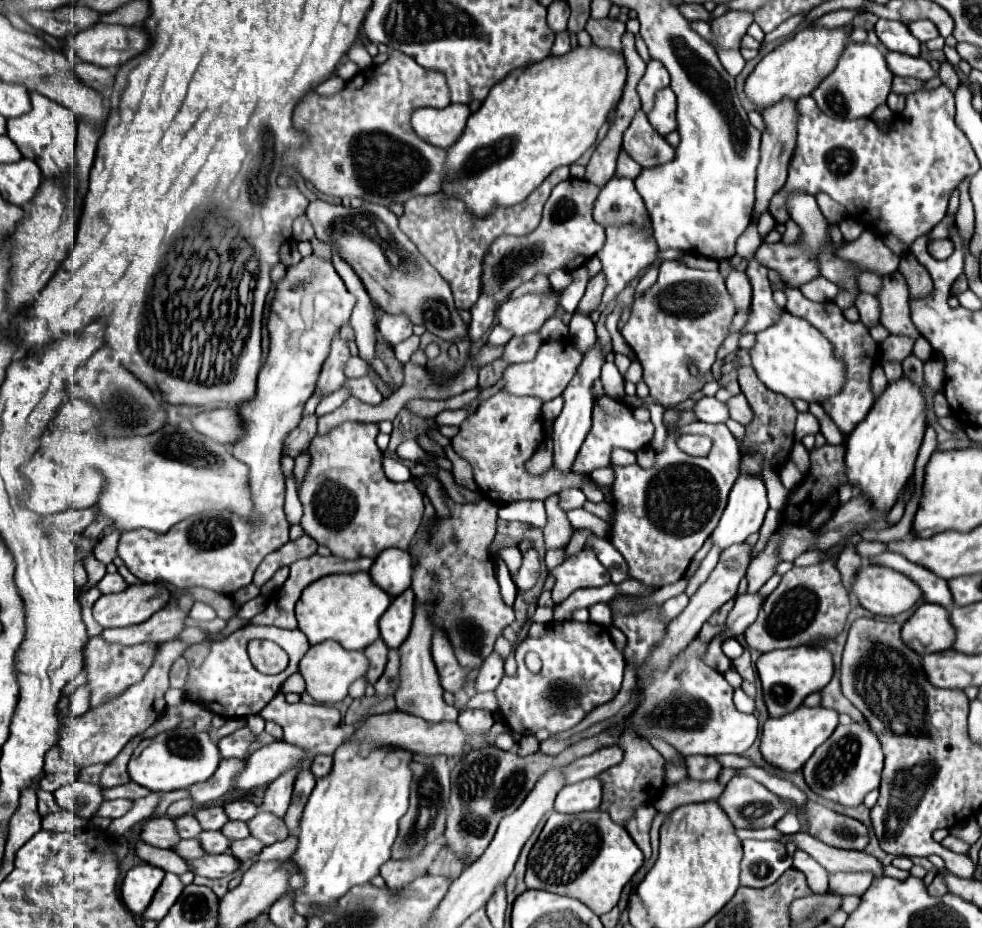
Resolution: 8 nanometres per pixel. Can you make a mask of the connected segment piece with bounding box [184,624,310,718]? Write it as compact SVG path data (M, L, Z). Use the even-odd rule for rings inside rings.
M248 624L248 626L232 632L228 638L216 640L210 648L210 654L198 668L190 666L186 686L184 686L186 698L190 702L204 704L208 710L212 710L214 714L218 714L222 718L244 718L250 714L260 714L262 708L280 692L284 680L298 670L298 662L308 652L308 648L310 648L310 644L300 630L282 630L276 626ZM256 638L272 640L272 642L280 644L282 650L286 650L286 654L290 656L290 662L284 672L280 672L276 676L266 676L252 666L246 646L250 640L256 640Z

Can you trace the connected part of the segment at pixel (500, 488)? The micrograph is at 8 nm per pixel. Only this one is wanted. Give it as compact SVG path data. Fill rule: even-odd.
M496 392L492 398L480 404L480 408L460 424L460 432L452 438L452 448L462 456L474 474L474 482L482 490L482 496L492 502L514 502L514 500L546 500L550 494L560 492L566 486L566 476L550 468L544 476L532 478L524 470L524 462L532 458L540 442L544 442L542 424L542 400L536 396L520 398L506 392Z

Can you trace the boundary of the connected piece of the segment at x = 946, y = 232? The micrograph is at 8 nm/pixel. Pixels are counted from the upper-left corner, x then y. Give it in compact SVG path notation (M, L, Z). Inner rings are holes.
M954 214L944 216L944 220L938 222L938 224L930 230L928 242L934 242L934 240L938 240L938 238L950 238L950 228L952 228L952 224L954 224L954 218L956 218Z

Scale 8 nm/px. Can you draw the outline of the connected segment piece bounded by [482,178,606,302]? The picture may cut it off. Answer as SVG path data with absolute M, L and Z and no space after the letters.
M568 178L554 186L544 206L542 222L534 232L524 236L504 234L490 244L482 264L482 292L496 302L504 302L520 284L538 274L550 276L554 270L570 272L584 266L604 246L606 238L604 228L592 220L592 204L598 192L594 184L578 178Z

